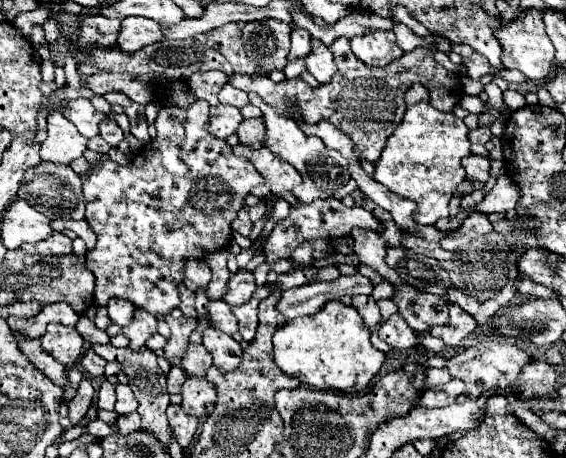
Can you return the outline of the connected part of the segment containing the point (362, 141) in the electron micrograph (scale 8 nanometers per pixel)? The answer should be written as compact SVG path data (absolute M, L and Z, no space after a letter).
M337 38L331 44L331 52L335 56L337 74L329 84L321 84L315 90L309 84L301 82L301 78L275 84L269 78L245 76L245 74L229 76L229 84L245 92L259 94L265 104L269 104L271 108L275 108L279 114L285 114L285 116L291 116L287 104L291 102L299 104L301 122L305 124L331 122L333 126L337 126L337 130L345 132L351 138L353 152L357 154L357 158L369 160L369 162L379 160L387 136L391 136L391 132L395 132L395 128L401 124L403 110L405 110L405 92L409 90L409 86L413 86L415 82L421 82L431 94L431 104L437 110L445 110L445 112L449 112L463 96L460 76L454 72L445 71L435 62L433 54L427 48L417 47L405 52L401 58L393 60L389 66L383 66L383 68L365 66L359 58L351 54L349 42L345 42L345 38Z

